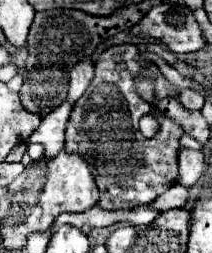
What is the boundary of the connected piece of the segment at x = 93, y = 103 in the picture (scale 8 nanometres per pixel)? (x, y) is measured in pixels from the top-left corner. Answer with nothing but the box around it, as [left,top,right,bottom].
[65,43,181,209]

